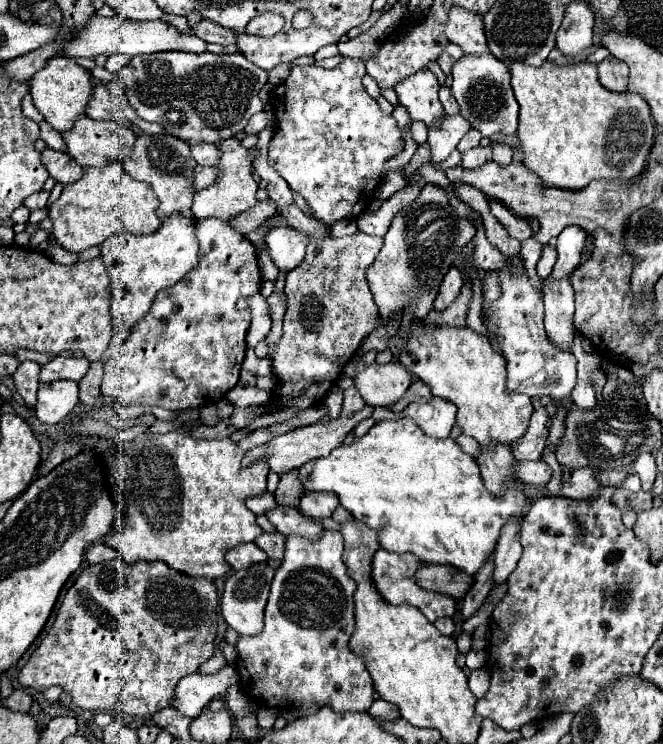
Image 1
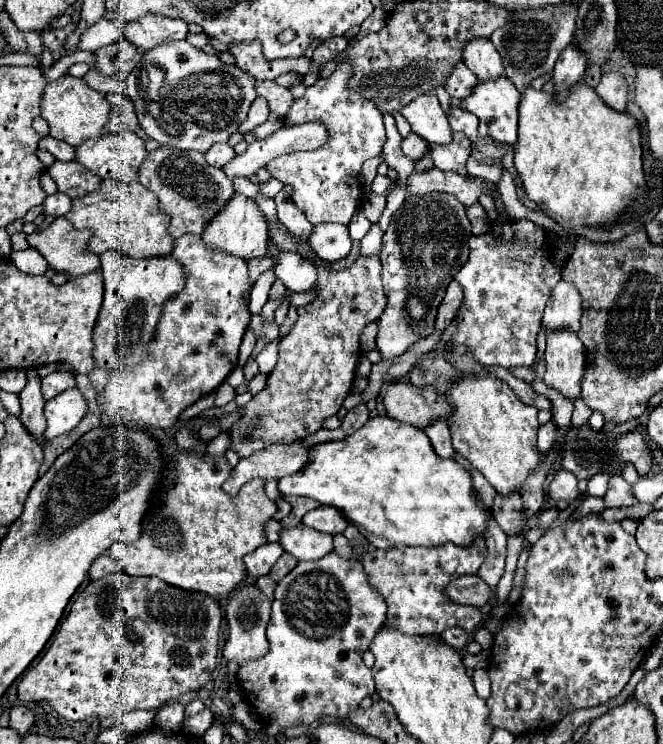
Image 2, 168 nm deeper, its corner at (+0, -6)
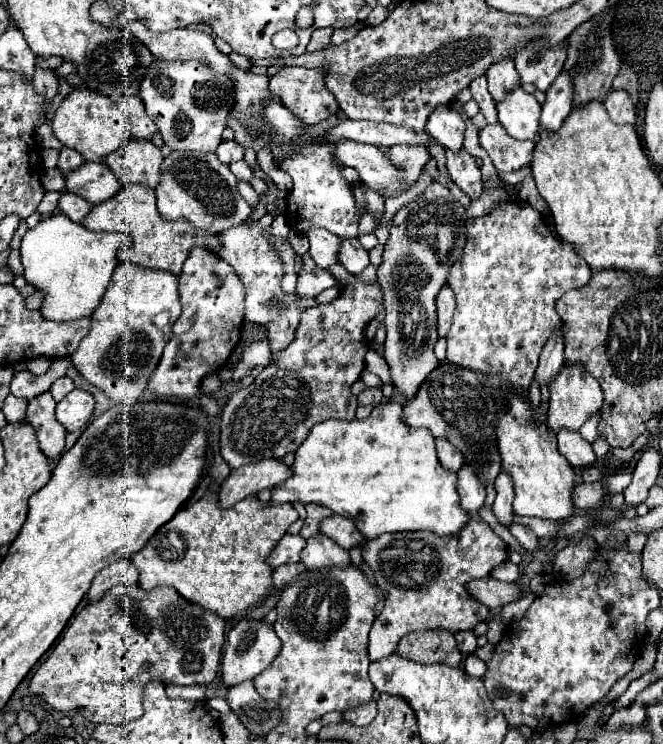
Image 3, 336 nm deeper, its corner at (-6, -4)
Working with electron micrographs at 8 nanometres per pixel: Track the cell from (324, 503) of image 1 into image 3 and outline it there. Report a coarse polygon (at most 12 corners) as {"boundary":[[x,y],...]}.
{"boundary":[[340,514],[324,518],[320,532],[346,550],[364,542],[356,524]]}

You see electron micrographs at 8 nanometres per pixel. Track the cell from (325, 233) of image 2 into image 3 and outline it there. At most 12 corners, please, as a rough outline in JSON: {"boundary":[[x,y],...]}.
{"boundary":[[344,238],[338,262],[360,274],[368,264],[368,252],[358,238]]}

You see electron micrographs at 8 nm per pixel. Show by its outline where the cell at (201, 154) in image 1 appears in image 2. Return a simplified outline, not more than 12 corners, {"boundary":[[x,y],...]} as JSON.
{"boundary":[[226,142],[214,144],[206,160],[216,168],[226,166],[236,154]]}

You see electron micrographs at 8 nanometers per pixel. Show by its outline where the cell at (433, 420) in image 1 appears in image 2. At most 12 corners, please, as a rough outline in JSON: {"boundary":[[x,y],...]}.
{"boundary":[[446,422],[424,428],[440,458],[454,458],[452,436]]}

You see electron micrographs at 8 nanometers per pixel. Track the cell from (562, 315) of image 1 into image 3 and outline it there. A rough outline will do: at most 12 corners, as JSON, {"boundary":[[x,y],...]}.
{"boundary":[[566,362],[550,382],[548,428],[580,430],[602,408],[600,384]]}

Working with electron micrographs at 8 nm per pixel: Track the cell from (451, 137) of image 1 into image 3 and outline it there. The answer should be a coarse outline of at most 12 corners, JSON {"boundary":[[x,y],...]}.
{"boundary":[[466,148],[446,150],[446,168],[472,200],[482,194],[480,168]]}

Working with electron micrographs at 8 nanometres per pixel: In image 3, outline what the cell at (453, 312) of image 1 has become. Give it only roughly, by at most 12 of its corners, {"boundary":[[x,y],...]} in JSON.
{"boundary":[[382,386],[366,388],[360,404],[378,404],[382,400]]}

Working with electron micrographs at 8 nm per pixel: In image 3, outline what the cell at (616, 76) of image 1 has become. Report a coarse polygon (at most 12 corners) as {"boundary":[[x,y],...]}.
{"boundary":[[610,90],[604,106],[618,124],[634,124],[636,112],[626,90]]}

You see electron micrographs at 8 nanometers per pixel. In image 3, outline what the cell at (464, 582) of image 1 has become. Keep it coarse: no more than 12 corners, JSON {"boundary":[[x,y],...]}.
{"boundary":[[494,578],[470,580],[468,594],[490,610],[514,602],[518,584]]}

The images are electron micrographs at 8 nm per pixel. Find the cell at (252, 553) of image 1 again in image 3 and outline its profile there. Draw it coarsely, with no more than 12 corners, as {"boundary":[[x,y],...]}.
{"boundary":[[284,534],[272,548],[266,564],[278,568],[298,562],[306,540]]}

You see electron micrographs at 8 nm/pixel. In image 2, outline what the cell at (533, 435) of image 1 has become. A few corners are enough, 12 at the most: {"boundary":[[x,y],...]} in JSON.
{"boundary":[[556,424],[540,426],[538,450],[552,452],[556,446]]}

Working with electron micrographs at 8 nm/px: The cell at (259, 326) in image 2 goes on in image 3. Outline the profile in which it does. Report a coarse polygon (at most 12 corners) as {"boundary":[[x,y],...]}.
{"boundary":[[272,216],[222,232],[218,256],[246,288],[246,320],[272,352],[296,336],[284,262],[264,234]]}

